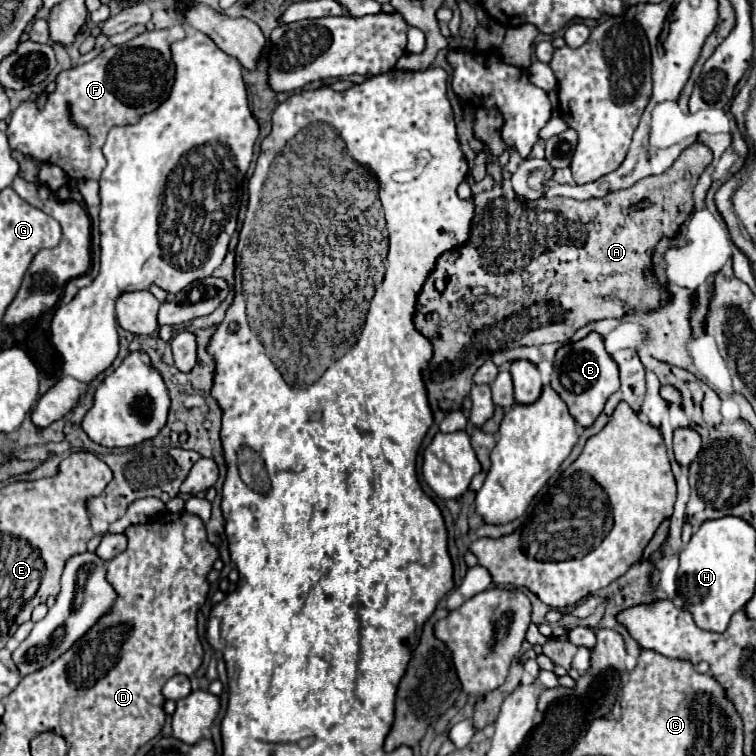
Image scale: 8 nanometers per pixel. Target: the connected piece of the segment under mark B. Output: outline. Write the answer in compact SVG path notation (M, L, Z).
M588 333L578 343L566 343L556 353L554 361L554 379L550 379L552 389L562 397L562 401L568 405L570 415L574 421L582 427L592 427L596 417L602 413L606 399L618 391L620 379L618 379L618 365L614 359L606 353L604 341L598 333Z

